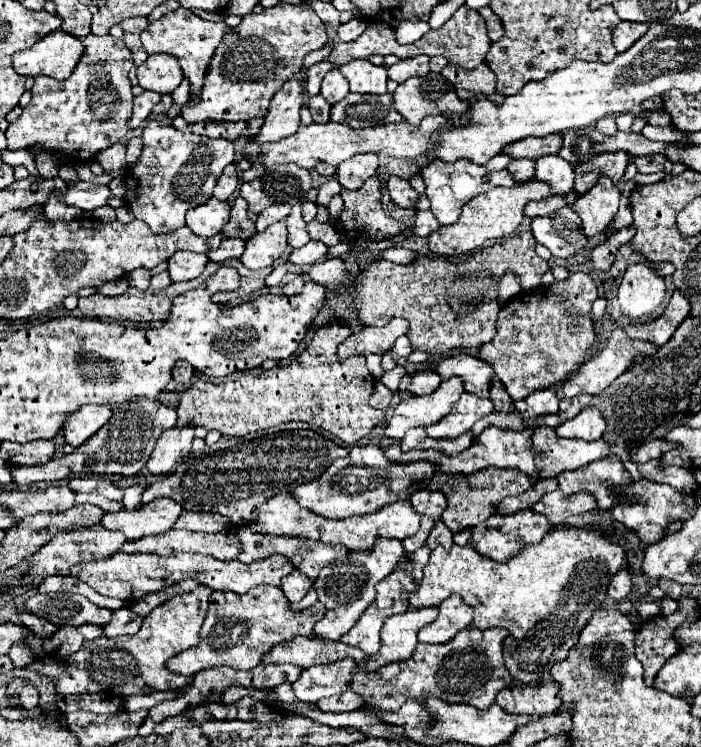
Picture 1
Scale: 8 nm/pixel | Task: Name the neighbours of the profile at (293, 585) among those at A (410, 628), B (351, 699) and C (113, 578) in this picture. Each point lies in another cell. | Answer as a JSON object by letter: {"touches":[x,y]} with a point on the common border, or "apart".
{"A":"apart","B":"apart","C":{"touches":[286,575]}}

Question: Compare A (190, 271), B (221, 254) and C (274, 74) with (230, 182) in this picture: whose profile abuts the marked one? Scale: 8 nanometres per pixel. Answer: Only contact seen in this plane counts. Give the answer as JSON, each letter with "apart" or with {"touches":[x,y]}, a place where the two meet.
{"A":"apart","B":"apart","C":"apart"}

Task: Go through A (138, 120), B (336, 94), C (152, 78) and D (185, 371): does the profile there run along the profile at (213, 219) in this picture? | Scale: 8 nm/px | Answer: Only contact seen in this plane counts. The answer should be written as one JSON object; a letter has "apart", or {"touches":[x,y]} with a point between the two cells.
{"A":"apart","B":"apart","C":"apart","D":"apart"}

